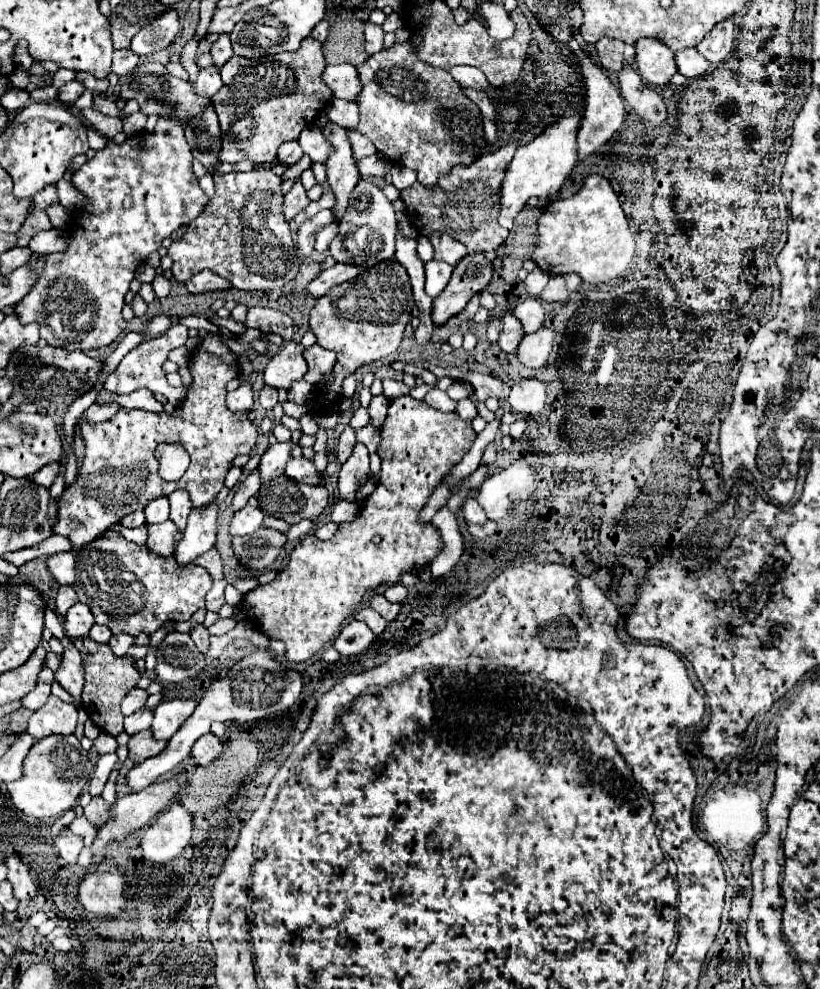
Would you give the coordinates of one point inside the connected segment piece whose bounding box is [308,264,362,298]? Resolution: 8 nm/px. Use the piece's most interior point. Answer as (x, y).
(339, 273)

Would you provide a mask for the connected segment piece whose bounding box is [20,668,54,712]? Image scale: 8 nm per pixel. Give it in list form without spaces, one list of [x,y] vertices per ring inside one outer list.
[[[42,668],[42,672],[38,674],[38,680],[36,680],[36,688],[20,700],[20,706],[26,710],[32,710],[32,712],[42,708],[50,696],[52,680],[54,680],[54,672],[48,668]]]

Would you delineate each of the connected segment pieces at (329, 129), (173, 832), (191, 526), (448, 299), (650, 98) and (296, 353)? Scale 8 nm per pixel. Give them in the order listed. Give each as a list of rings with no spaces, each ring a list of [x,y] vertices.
[[[330,122],[328,126],[324,126],[322,132],[326,134],[326,140],[334,146],[326,166],[328,166],[328,184],[336,194],[336,204],[334,204],[332,212],[334,212],[334,218],[340,220],[348,208],[350,192],[358,184],[360,174],[356,168],[356,160],[352,156],[348,130]]]
[[[172,802],[164,812],[158,814],[152,826],[146,828],[142,836],[144,858],[156,864],[168,864],[172,858],[182,854],[192,836],[192,816],[190,812]]]
[[[210,502],[200,508],[192,508],[188,516],[186,532],[174,552],[180,566],[194,562],[200,554],[204,554],[216,544],[216,518],[218,518],[216,502]]]
[[[470,254],[452,272],[450,284],[434,298],[432,322],[444,326],[448,318],[460,314],[468,300],[484,290],[492,278],[492,262],[484,254]]]
[[[624,64],[622,70],[618,72],[618,88],[620,88],[620,96],[630,104],[632,110],[636,110],[636,114],[654,124],[660,126],[666,122],[666,104],[660,98],[660,94],[656,92],[654,86],[646,84],[632,66]]]
[[[294,340],[284,344],[284,348],[264,368],[264,382],[276,390],[290,390],[292,382],[302,380],[306,374],[306,360],[302,358],[302,352],[302,346]]]

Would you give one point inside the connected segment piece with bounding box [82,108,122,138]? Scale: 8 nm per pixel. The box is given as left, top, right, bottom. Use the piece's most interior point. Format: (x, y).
(106, 125)

